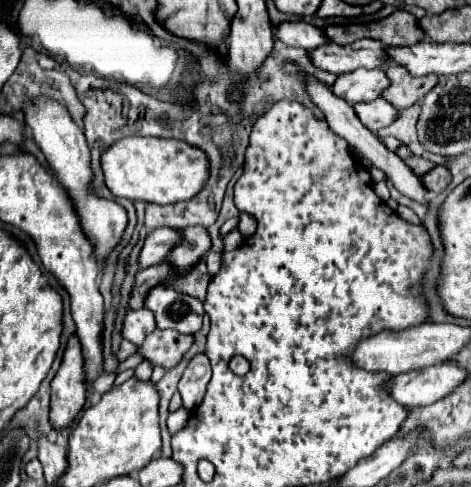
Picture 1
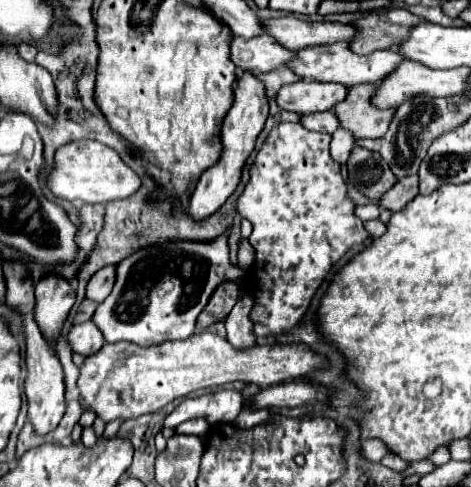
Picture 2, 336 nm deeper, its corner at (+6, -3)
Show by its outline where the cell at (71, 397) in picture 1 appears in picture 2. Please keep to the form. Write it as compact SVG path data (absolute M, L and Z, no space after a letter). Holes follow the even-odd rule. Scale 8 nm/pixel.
M45 274L35 286L35 322L41 328L41 334L55 342L61 336L63 324L75 304L73 286L59 274Z

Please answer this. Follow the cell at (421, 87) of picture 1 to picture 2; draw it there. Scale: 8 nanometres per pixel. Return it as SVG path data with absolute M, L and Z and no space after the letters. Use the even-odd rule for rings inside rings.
M357 84L357 86L351 86L347 98L341 104L337 104L335 110L333 110L335 116L341 122L341 128L353 132L355 138L381 138L387 132L387 128L389 128L389 120L393 120L395 108L385 108L385 110L373 108L371 98L373 98L375 90L377 90L375 84Z

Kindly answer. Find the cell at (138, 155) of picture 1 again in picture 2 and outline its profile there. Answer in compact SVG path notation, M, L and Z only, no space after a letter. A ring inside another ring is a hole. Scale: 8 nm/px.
M77 140L57 150L55 168L49 172L47 184L57 198L75 204L107 204L133 196L141 188L141 178L121 160L113 148L93 140Z

